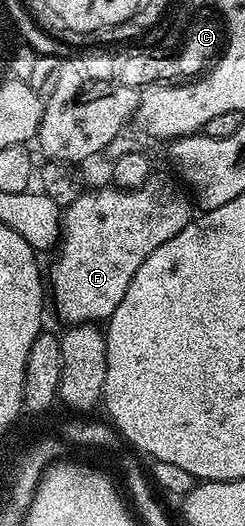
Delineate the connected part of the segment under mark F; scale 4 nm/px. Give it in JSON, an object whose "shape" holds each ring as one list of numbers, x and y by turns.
{"shape":[[149,177,141,187,125,189,115,185,100,187,97,191,81,190,78,201,63,208,63,228,60,233,56,256,52,259,52,268,47,268,46,283,50,288,50,299,56,302,56,311,64,325,77,323,99,324,107,321,118,309,122,297,126,297,126,289,130,289,130,281,134,281,134,273,142,269,142,261,158,249,158,245,166,245,170,237,182,233,186,225,194,218,193,200,189,192,175,178,156,179]]}

